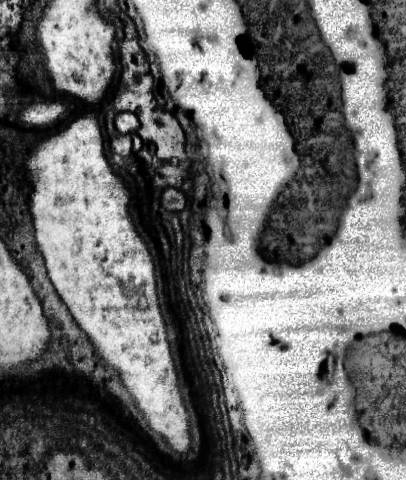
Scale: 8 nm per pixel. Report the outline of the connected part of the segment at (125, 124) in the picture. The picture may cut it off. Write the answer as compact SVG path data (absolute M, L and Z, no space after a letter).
M124 112L124 114L118 114L116 116L116 128L122 132L122 134L128 134L128 132L136 132L140 128L140 120L134 112Z

